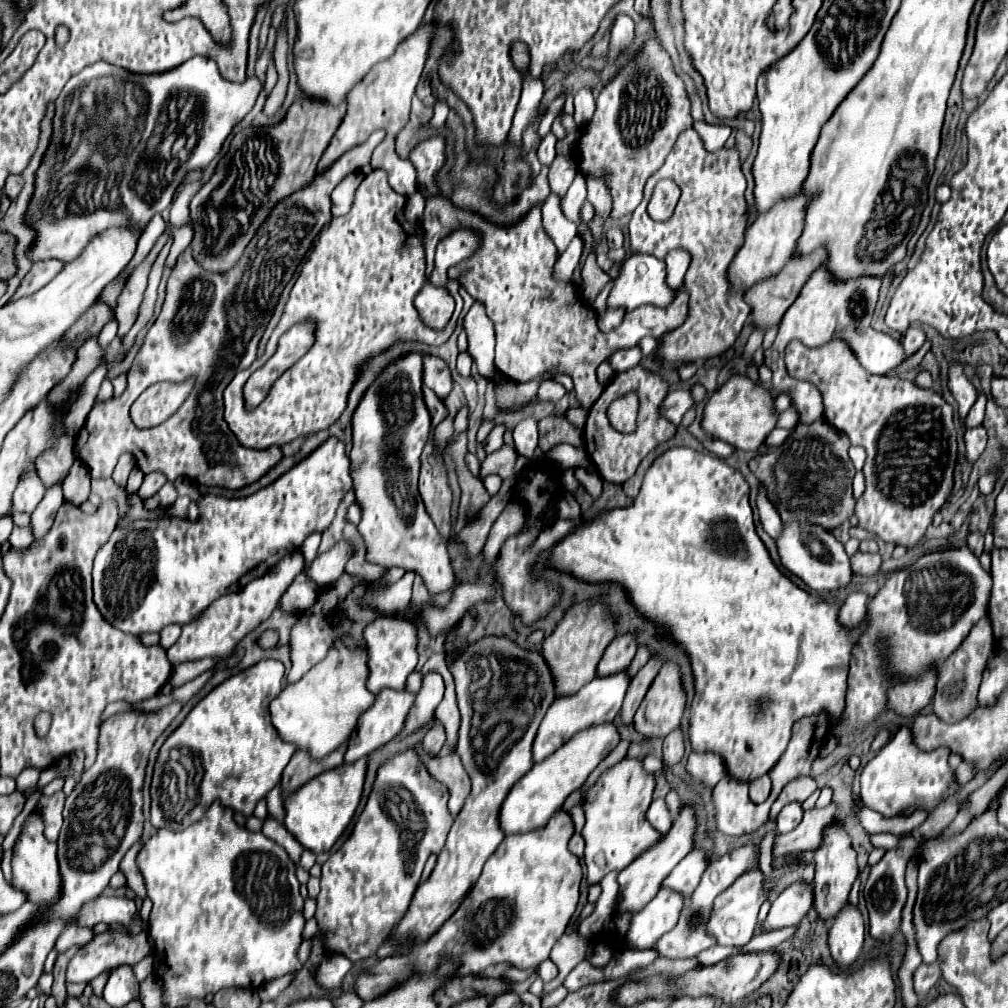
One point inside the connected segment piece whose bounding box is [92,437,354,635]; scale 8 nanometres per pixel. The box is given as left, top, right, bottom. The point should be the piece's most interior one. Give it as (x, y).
(149, 574)

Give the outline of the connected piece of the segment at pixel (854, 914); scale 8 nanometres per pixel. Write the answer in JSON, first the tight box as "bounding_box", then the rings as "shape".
{"bounding_box":[828,905,864,969],"shape":[[[846,905],[842,913],[838,913],[838,917],[834,919],[828,935],[828,945],[834,961],[842,969],[852,967],[864,947],[864,921],[860,911],[852,905]]]}

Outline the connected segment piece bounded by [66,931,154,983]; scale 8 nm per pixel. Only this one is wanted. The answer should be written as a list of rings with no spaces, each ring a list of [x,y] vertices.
[[[104,931],[100,935],[94,935],[92,941],[84,947],[78,949],[78,953],[72,957],[68,971],[66,971],[66,981],[76,981],[76,983],[88,983],[90,979],[98,977],[100,973],[116,967],[116,963],[130,963],[136,965],[138,961],[142,961],[144,957],[152,955],[154,951],[154,939],[148,933],[140,933],[140,935],[126,935],[120,931]]]

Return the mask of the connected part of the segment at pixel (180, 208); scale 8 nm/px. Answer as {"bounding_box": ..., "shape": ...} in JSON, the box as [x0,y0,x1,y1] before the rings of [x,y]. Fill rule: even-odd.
{"bounding_box":[169,181,202,228],"shape":[[[194,181],[190,185],[186,185],[180,195],[173,200],[170,210],[169,224],[172,228],[179,228],[183,226],[190,218],[189,204],[192,195],[202,187],[200,181]]]}

